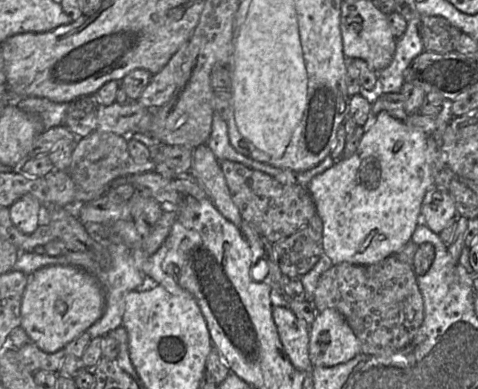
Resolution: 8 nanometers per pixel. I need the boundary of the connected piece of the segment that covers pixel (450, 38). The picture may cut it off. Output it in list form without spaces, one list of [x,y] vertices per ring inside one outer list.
[[[421,16],[419,35],[424,51],[435,53],[455,52],[455,43],[462,31],[441,16]]]

